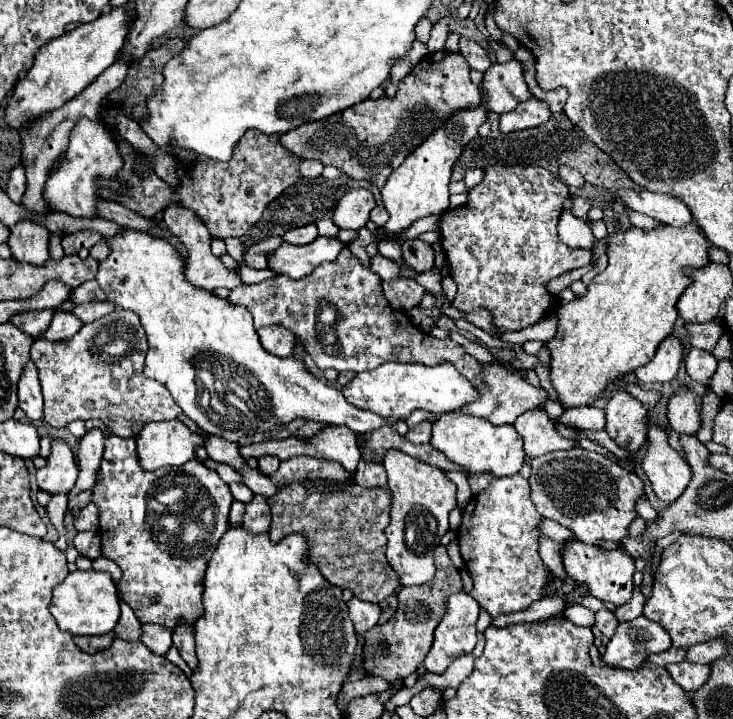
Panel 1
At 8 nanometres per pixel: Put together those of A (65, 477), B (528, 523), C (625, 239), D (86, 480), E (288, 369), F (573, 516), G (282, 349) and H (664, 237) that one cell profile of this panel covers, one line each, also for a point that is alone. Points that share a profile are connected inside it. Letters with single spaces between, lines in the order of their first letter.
A
B
C H
D
E
F
G

